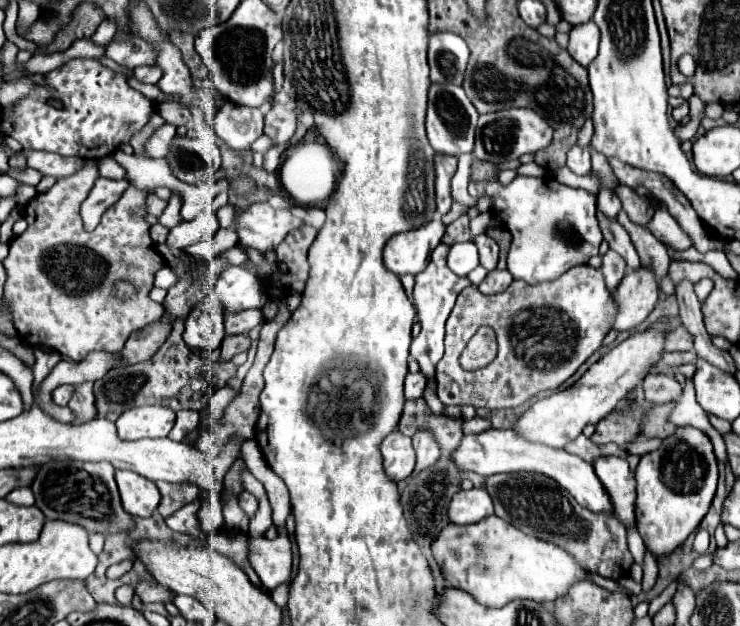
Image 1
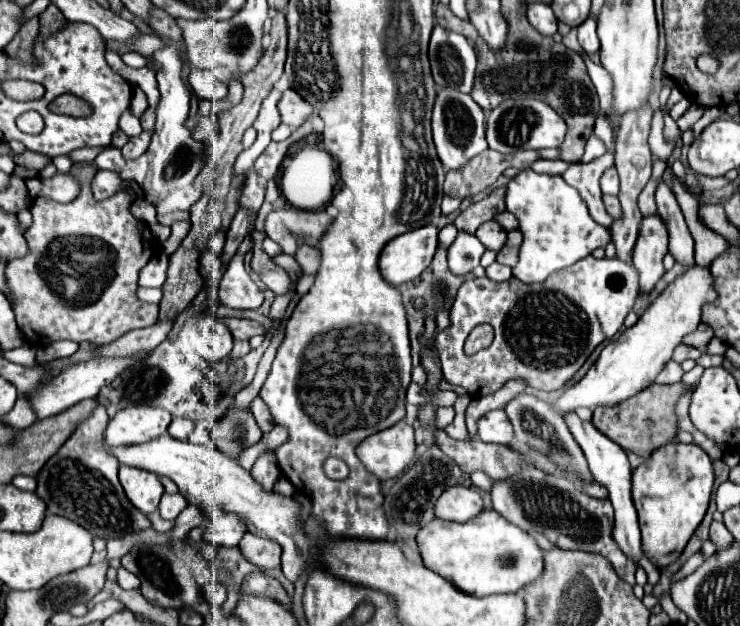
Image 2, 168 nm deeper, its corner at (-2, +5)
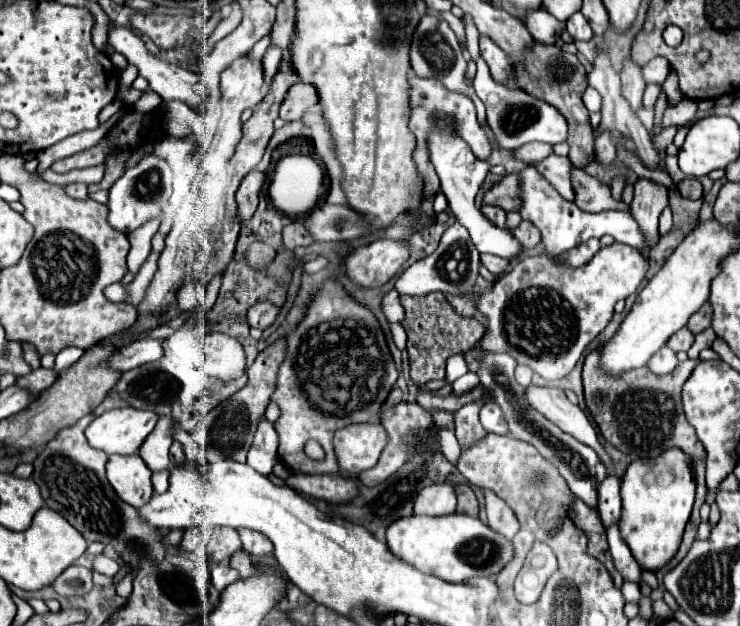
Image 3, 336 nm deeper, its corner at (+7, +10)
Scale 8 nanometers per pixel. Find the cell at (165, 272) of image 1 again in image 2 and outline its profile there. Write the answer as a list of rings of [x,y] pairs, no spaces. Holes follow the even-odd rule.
[[[156,255],[154,259],[150,259],[142,269],[142,287],[162,287],[162,283],[166,281],[166,269],[166,255]]]

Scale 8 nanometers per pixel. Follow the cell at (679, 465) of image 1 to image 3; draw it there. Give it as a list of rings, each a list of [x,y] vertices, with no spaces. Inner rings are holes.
[[[669,448],[657,458],[633,460],[621,478],[621,498],[621,534],[639,566],[655,572],[675,556],[685,524],[691,516],[695,500],[693,458],[689,458],[681,448]]]

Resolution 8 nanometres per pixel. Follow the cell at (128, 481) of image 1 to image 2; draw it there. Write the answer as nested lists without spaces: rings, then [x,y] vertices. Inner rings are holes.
[[[120,465],[120,483],[126,491],[126,497],[132,501],[136,509],[140,509],[146,515],[158,509],[160,497],[164,493],[158,475],[138,467]]]

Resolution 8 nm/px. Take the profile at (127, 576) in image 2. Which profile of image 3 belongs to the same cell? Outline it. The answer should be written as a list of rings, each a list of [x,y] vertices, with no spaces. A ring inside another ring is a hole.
[[[103,554],[95,558],[93,568],[95,568],[97,572],[105,574],[105,576],[115,576],[115,574],[119,572],[119,564],[117,564],[115,560],[111,560],[111,558],[107,558],[107,556],[103,556]]]

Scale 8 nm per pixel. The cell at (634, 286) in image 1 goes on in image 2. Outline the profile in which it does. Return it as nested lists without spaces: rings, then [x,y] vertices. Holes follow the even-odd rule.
[[[648,215],[642,219],[636,239],[632,265],[640,275],[640,291],[652,291],[658,279],[664,275],[662,259],[668,253],[668,229],[660,215]]]

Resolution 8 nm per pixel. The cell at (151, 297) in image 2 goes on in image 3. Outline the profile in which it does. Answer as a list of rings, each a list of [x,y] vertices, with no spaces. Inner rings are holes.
[[[115,283],[104,290],[106,298],[114,303],[123,303],[127,300],[127,286],[122,283]]]

